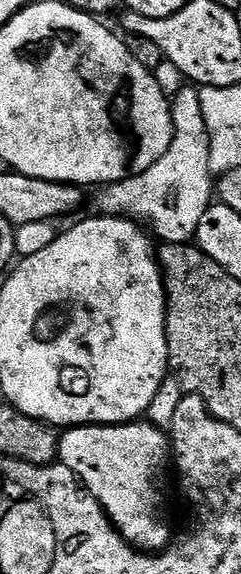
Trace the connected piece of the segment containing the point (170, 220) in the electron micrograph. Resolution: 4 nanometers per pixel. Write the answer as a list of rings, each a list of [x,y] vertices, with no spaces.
[[[186,83],[183,86],[178,94],[173,94],[170,102],[174,134],[172,143],[168,143],[168,151],[164,151],[164,155],[160,155],[160,159],[156,159],[156,163],[148,167],[148,171],[123,181],[107,184],[101,190],[103,193],[95,199],[93,209],[95,214],[103,217],[125,217],[131,221],[137,221],[149,227],[153,236],[167,245],[184,245],[197,238],[200,219],[204,219],[204,211],[208,211],[216,193],[216,177],[210,172],[210,136],[208,123],[204,123],[202,95],[193,84]]]

